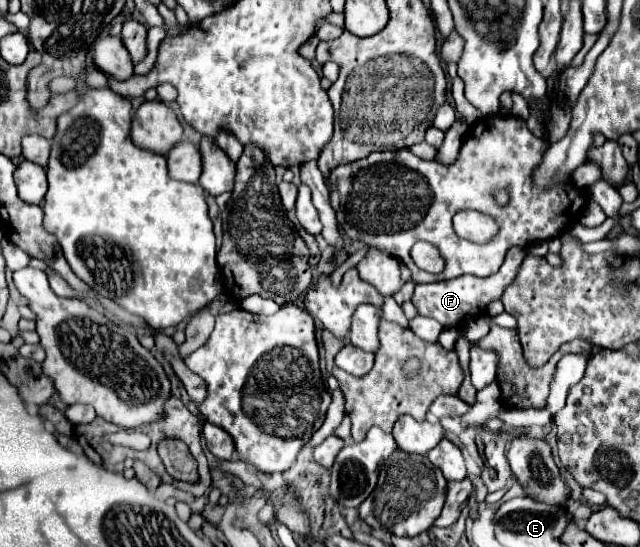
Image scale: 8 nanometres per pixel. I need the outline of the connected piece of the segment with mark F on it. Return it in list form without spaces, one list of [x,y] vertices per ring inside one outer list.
[[[510,248],[506,258],[504,258],[502,268],[496,274],[488,276],[488,278],[458,276],[454,280],[438,280],[438,282],[430,282],[430,284],[416,284],[412,302],[414,302],[414,306],[418,308],[418,312],[422,316],[436,318],[444,328],[464,326],[472,318],[478,318],[478,316],[486,314],[486,306],[492,300],[500,300],[506,286],[510,286],[510,282],[514,282],[514,278],[518,276],[518,268],[520,268],[524,256],[526,256],[524,248]]]

